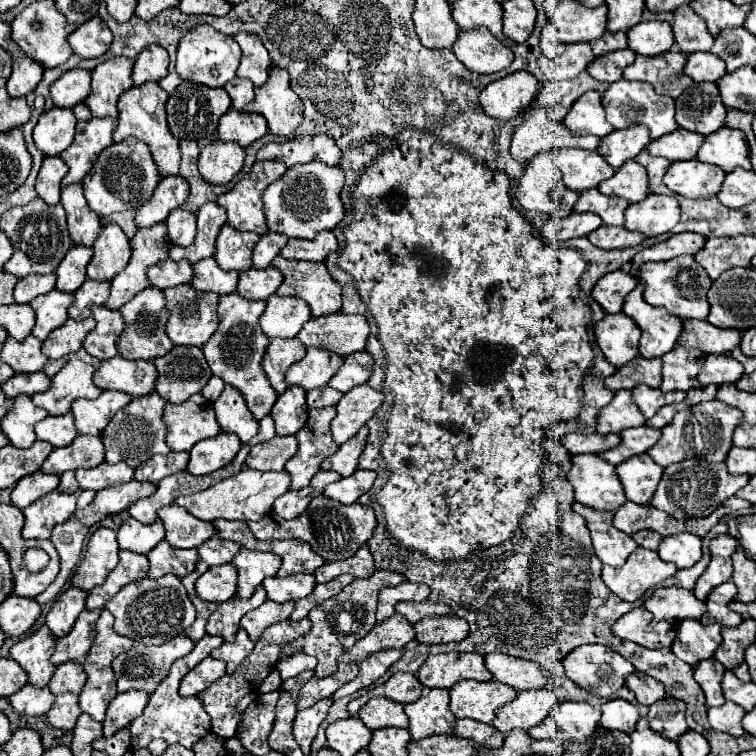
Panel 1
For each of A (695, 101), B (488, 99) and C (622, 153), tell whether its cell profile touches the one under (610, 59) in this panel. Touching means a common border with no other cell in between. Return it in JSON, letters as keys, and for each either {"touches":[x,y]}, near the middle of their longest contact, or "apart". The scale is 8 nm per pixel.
{"A":"apart","B":"apart","C":"apart"}

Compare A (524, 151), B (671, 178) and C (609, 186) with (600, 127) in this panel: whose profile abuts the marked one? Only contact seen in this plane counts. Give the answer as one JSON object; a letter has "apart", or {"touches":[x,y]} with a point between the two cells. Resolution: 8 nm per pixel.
{"A":{"touches":[577,134]},"B":"apart","C":"apart"}

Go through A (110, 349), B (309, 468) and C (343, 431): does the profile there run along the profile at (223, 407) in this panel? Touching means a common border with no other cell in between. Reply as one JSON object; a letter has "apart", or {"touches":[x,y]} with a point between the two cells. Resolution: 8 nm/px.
{"A":"apart","B":"apart","C":"apart"}

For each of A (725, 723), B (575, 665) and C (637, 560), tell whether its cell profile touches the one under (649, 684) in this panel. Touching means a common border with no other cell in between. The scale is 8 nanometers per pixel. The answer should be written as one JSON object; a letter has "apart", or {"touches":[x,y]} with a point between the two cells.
{"A":"apart","B":{"touches":[628,676]},"C":"apart"}

